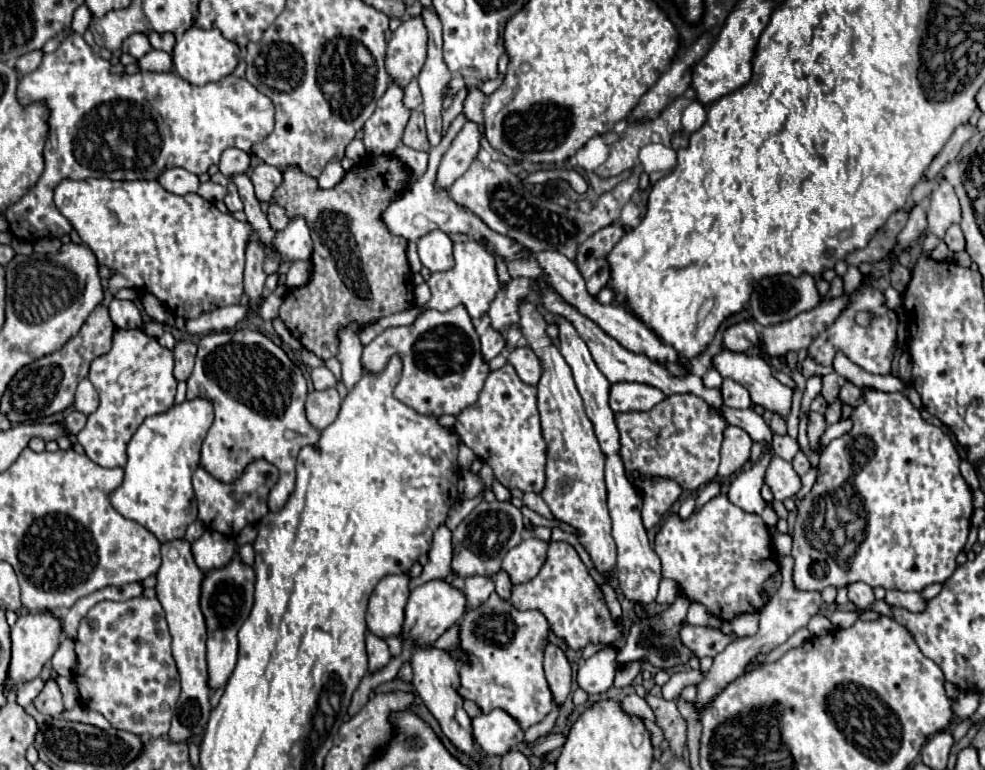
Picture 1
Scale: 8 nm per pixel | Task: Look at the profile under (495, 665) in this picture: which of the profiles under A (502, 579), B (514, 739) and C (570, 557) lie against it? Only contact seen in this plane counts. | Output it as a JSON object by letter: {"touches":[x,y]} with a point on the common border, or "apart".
{"A":{"touches":[500,596]},"B":{"touches":[508,714]},"C":{"touches":[531,608]}}

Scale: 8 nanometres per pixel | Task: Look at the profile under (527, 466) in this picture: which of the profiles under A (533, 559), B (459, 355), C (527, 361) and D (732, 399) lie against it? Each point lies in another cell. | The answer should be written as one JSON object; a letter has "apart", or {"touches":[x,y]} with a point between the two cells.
{"A":"apart","B":{"touches":[478,395]},"C":{"touches":[519,376]},"D":"apart"}

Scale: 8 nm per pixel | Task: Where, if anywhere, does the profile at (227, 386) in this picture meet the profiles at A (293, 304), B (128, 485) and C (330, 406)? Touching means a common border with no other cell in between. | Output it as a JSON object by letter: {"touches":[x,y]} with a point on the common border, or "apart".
{"A":"apart","B":{"touches":[210,425]},"C":{"touches":[306,417]}}

